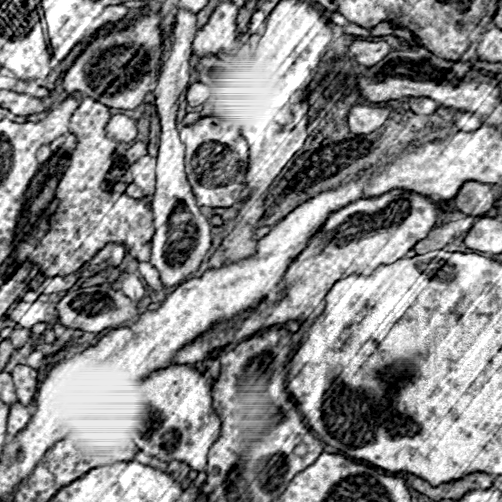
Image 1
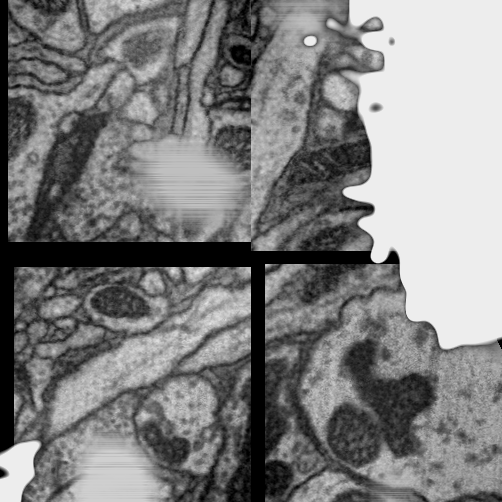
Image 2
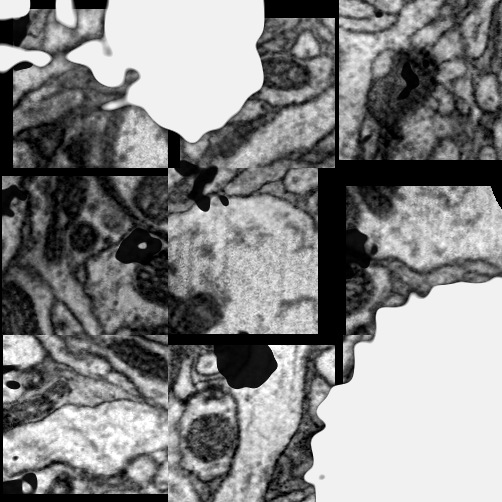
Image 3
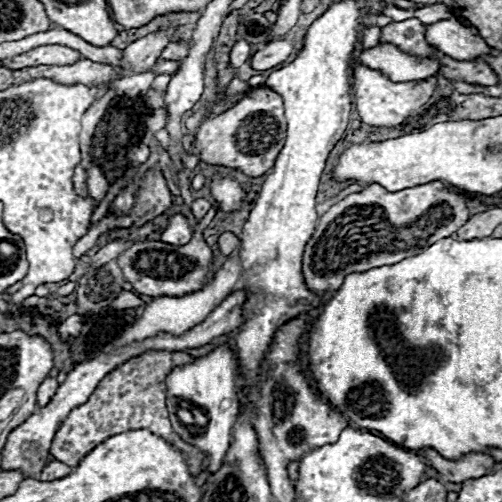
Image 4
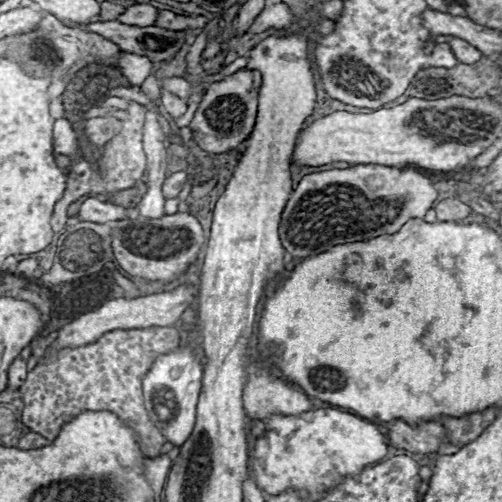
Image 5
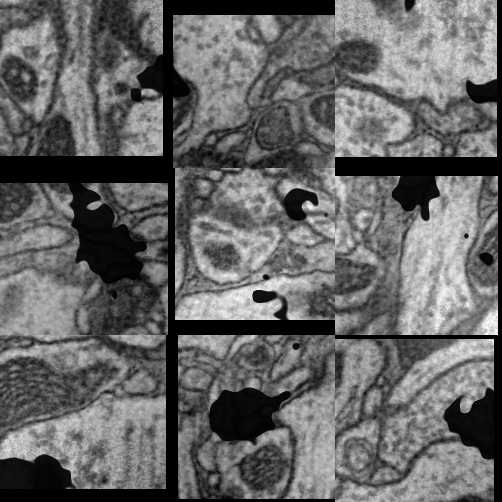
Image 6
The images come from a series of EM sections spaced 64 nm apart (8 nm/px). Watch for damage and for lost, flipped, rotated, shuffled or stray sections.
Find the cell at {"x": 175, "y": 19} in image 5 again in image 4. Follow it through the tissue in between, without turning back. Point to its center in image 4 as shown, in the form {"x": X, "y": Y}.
{"x": 179, "y": 50}

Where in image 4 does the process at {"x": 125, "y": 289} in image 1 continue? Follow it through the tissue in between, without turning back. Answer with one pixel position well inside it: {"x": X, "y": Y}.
{"x": 179, "y": 233}

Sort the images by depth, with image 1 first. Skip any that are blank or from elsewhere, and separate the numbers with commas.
1, 2, 3, 4, 6, 5

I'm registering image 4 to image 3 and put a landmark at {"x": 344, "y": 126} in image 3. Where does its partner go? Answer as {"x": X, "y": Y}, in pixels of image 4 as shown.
{"x": 55, "y": 174}

